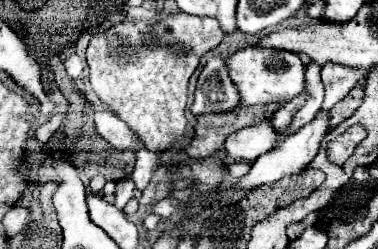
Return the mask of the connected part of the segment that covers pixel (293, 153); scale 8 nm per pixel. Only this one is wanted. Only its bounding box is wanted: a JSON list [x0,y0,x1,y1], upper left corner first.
[240,109,330,189]

